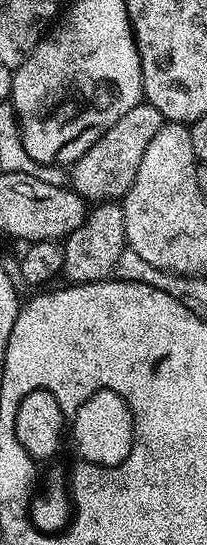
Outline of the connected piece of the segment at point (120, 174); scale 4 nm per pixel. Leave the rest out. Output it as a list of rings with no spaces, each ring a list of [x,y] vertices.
[[[145,100],[139,102],[109,132],[85,152],[69,170],[69,186],[88,203],[119,202],[133,188],[133,180],[137,180],[137,168],[141,168],[141,156],[145,156],[145,148],[149,148],[149,140],[157,136],[157,132],[163,127],[164,119],[157,108],[150,106]]]

